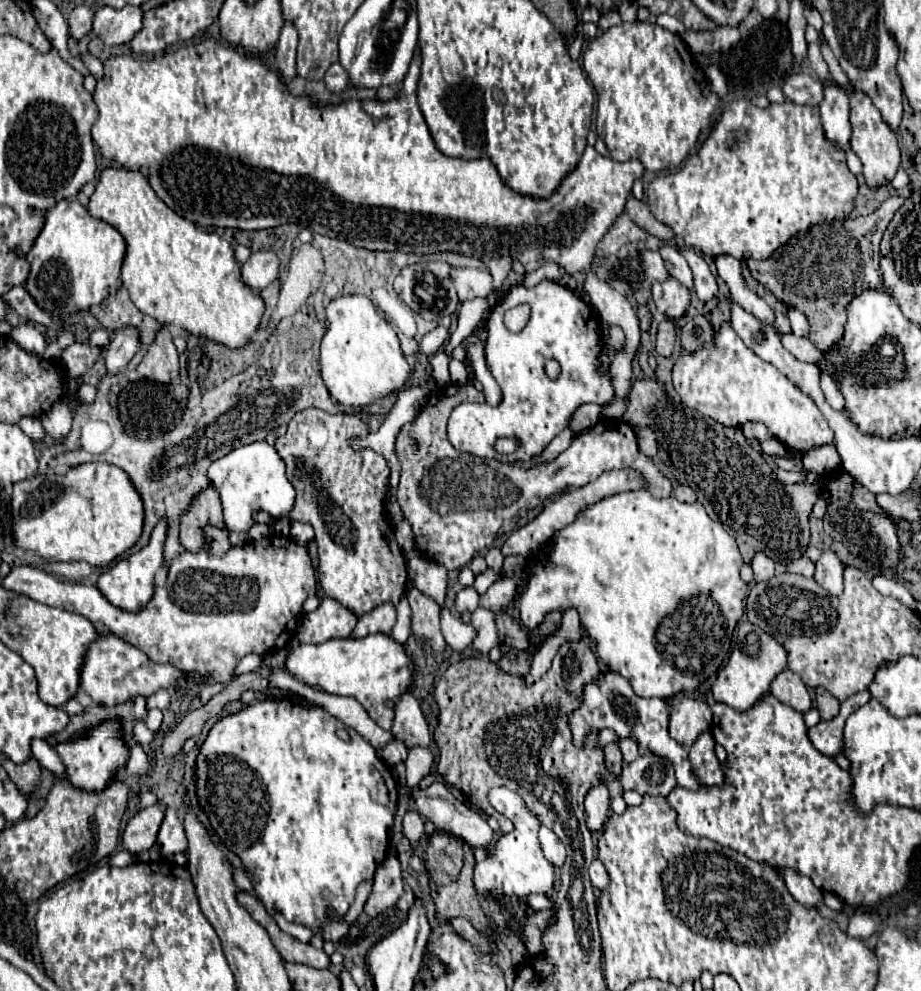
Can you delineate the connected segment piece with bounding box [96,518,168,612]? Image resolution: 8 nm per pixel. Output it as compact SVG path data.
M162 518L152 536L150 536L150 542L136 554L120 560L114 568L110 568L108 572L104 572L98 580L98 590L118 608L122 610L130 610L130 612L138 612L140 608L146 606L146 602L152 598L154 594L154 574L156 570L162 566L164 562L164 542L168 538L168 518Z

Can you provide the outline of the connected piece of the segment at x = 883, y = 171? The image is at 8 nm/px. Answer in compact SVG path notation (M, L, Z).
M856 88L852 92L846 90L846 94L850 98L850 122L852 122L852 142L850 144L864 166L862 172L864 172L866 184L876 188L878 184L892 180L900 166L900 150L898 150L896 134L890 130L890 126L886 126L876 106L870 102L870 96L862 94L862 90L856 90Z

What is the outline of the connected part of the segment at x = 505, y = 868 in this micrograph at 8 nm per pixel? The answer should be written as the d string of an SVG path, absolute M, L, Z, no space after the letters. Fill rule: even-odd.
M504 786L492 788L488 792L490 804L496 804L494 808L508 816L514 822L514 830L504 834L496 844L493 851L488 853L486 859L476 864L473 872L473 882L478 894L493 896L508 895L516 898L526 898L528 894L548 894L554 886L554 866L544 858L538 840L538 830L542 822L538 822L538 816L532 814L524 802L524 798Z

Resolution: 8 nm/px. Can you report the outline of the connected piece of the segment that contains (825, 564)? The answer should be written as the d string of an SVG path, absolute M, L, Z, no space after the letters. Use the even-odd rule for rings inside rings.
M822 550L820 560L816 562L814 580L834 596L842 594L842 570L844 564L832 550Z

